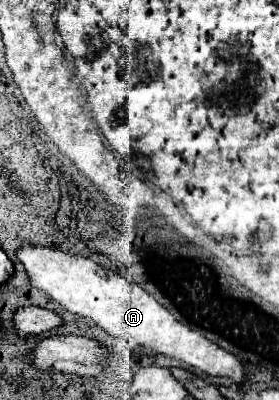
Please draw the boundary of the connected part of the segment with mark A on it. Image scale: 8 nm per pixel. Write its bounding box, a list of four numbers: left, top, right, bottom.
[17,245,245,383]

